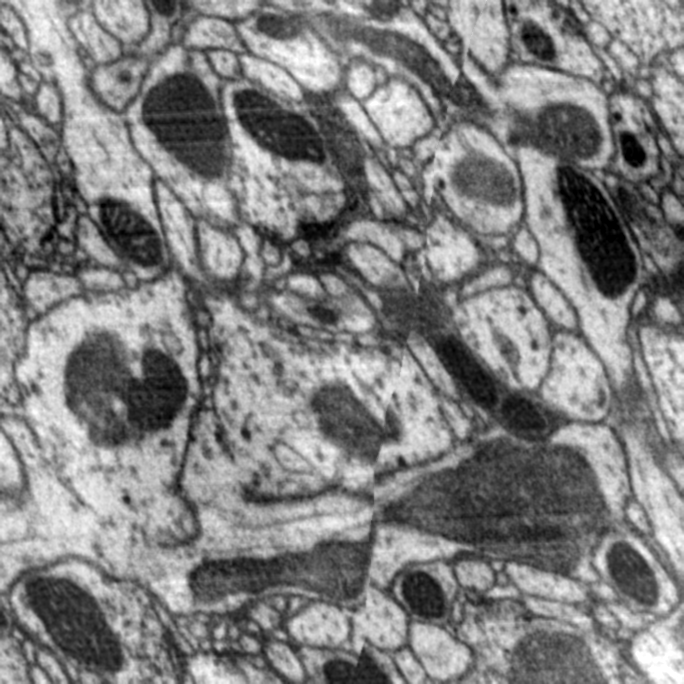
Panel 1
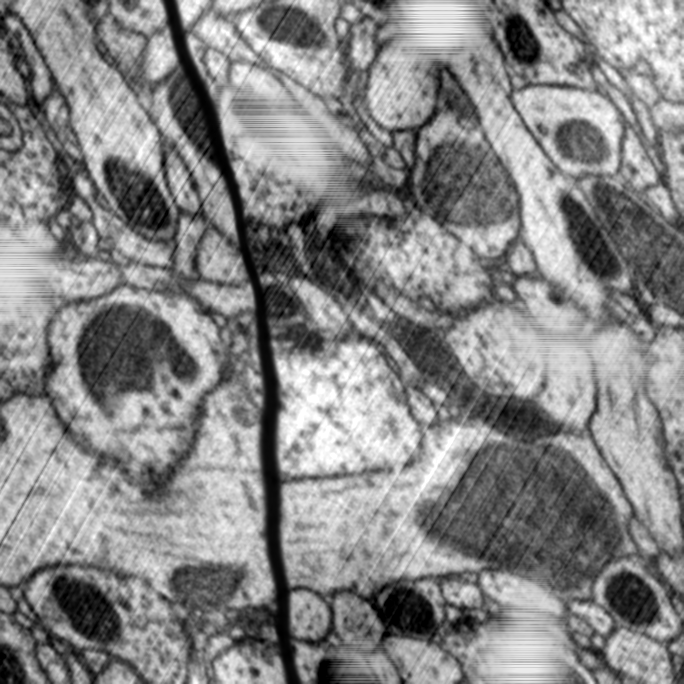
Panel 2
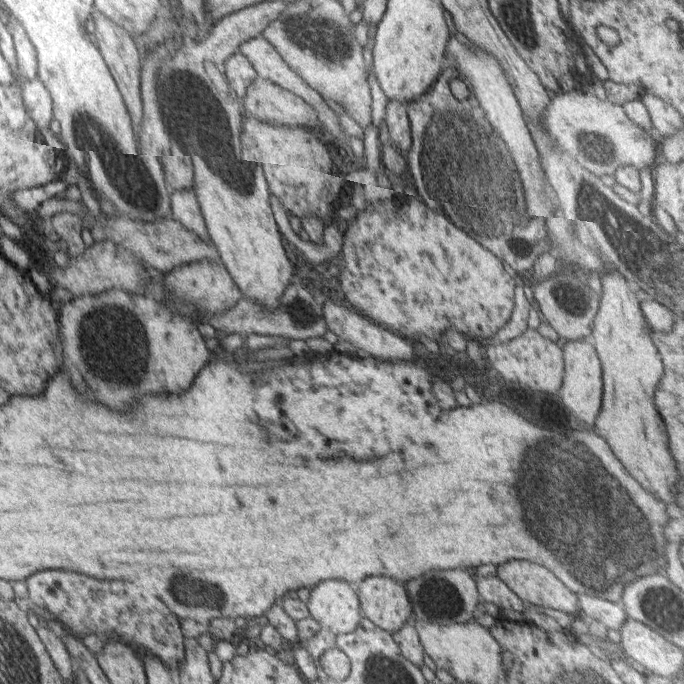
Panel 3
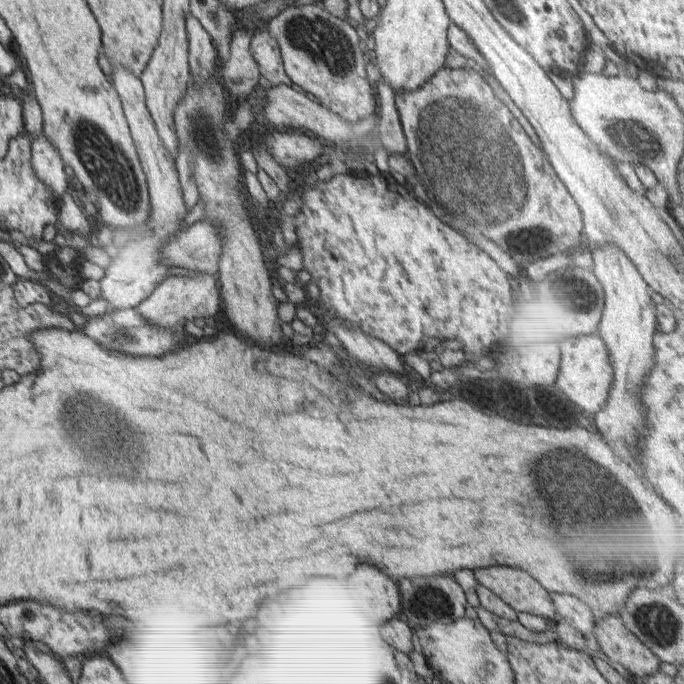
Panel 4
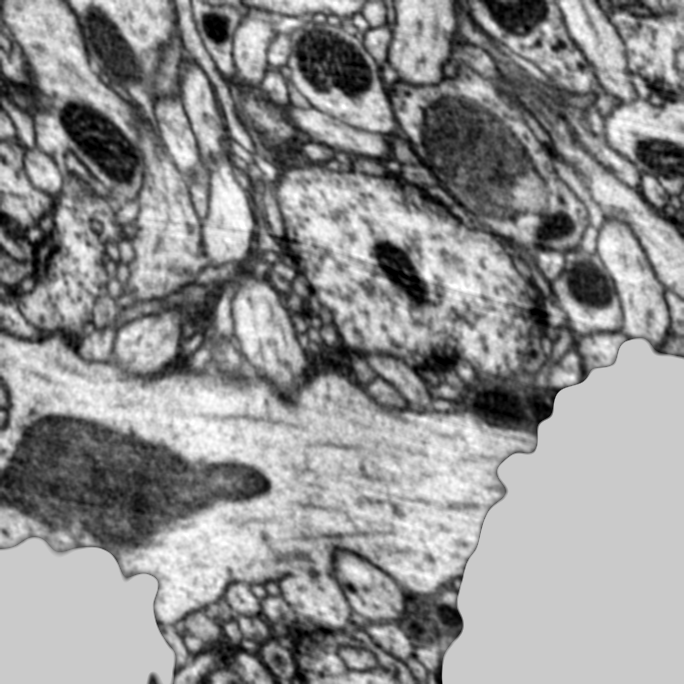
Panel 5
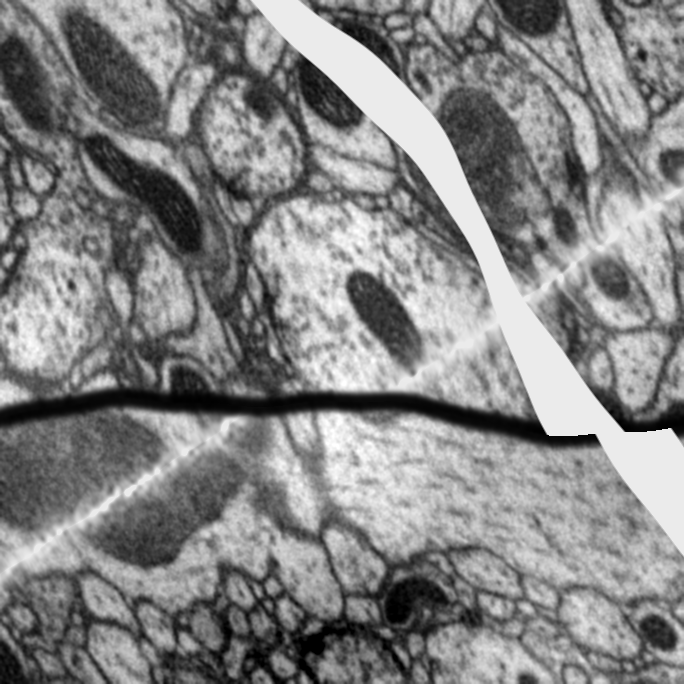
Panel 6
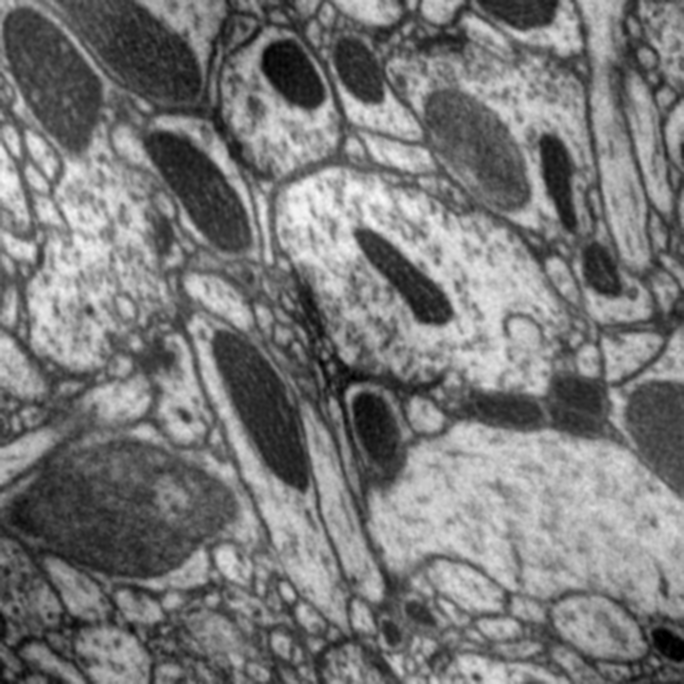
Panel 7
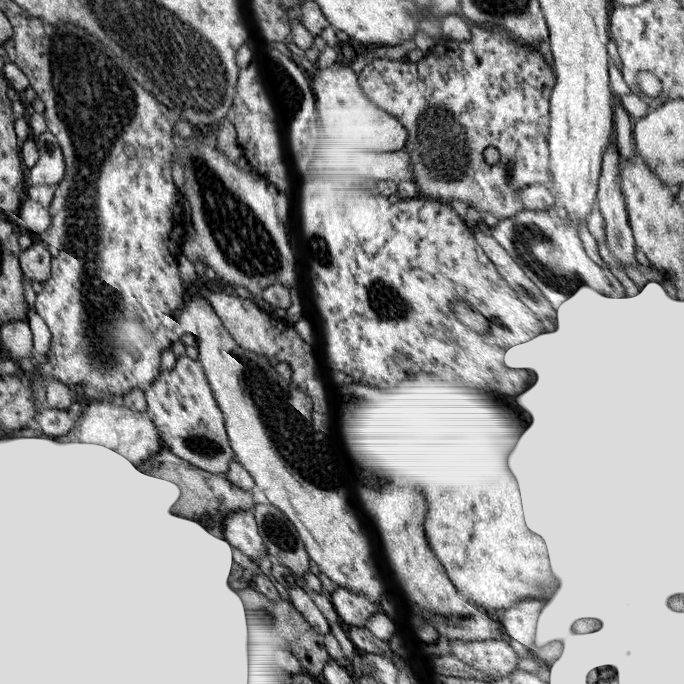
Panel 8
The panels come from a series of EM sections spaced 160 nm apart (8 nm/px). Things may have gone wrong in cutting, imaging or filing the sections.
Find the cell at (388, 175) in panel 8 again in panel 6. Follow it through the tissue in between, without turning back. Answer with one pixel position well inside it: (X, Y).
(353, 177)

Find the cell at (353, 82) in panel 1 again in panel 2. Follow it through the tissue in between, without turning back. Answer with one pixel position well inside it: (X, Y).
(362, 52)

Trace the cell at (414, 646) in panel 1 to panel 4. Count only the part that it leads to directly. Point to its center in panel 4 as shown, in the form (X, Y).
(464, 655)

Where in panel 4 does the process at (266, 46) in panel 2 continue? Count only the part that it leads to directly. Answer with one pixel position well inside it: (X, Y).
(320, 52)

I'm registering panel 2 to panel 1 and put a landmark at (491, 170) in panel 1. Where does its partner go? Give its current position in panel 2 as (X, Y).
(479, 183)

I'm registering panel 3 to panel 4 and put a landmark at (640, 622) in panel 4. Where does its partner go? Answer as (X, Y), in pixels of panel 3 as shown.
(652, 613)

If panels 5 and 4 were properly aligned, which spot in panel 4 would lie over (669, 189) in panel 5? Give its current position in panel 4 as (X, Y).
(661, 186)

